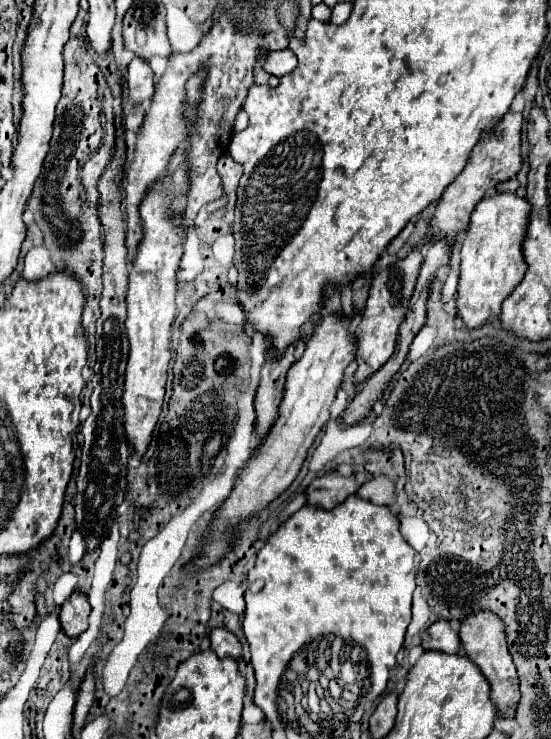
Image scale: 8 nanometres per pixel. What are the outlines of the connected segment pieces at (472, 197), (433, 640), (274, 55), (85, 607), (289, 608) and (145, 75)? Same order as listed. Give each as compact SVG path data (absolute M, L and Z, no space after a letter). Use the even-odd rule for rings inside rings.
M508 111L490 133L482 133L480 141L476 143L476 147L470 153L470 159L468 159L464 171L456 177L456 181L452 185L446 187L446 191L442 193L442 197L438 201L436 213L432 217L432 235L436 235L438 239L446 237L454 243L458 231L468 225L470 213L474 211L476 203L484 197L484 193L488 189L494 189L496 183L506 181L520 171L520 167L522 167L522 153L520 153L522 121L524 121L522 113ZM450 217L454 217L454 221Z
M440 619L440 621L432 623L424 631L424 635L422 635L422 647L426 651L434 649L434 651L442 651L442 653L458 653L460 639L458 639L458 633L452 631L452 627L448 625L448 621Z
M290 49L272 51L272 53L268 55L268 59L266 59L266 65L264 65L264 69L266 69L270 75L276 75L276 77L288 75L294 67L296 67L296 55L294 55Z
M74 591L60 609L62 631L68 637L78 637L82 631L88 629L88 615L90 615L88 595L82 591Z
M356 495L348 497L344 503L336 505L332 511L324 511L320 507L304 505L286 523L282 523L272 537L268 537L266 545L260 549L260 553L256 557L254 567L248 571L248 583L250 585L256 585L256 583L262 585L260 591L252 591L252 589L246 591L246 611L244 611L244 625L242 625L244 635L248 639L248 645L250 645L252 667L254 667L254 673L256 673L256 681L272 681L274 679L274 685L276 685L280 681L282 673L286 671L286 665L294 657L294 653L298 653L304 645L308 645L308 643L326 645L326 647L330 647L328 649L330 653L340 653L344 659L348 659L352 663L354 673L356 673L356 687L358 687L356 693L360 695L362 701L372 703L386 689L388 671L390 671L390 667L396 665L396 655L402 647L404 633L406 633L406 627L410 623L410 603L412 603L412 593L414 593L414 587L416 587L414 575L416 575L414 573L414 549L400 535L398 517L388 507L378 507L370 501L364 501L364 499L356 497Z
M134 57L126 73L126 101L130 105L140 105L150 101L154 95L154 75L148 63Z

